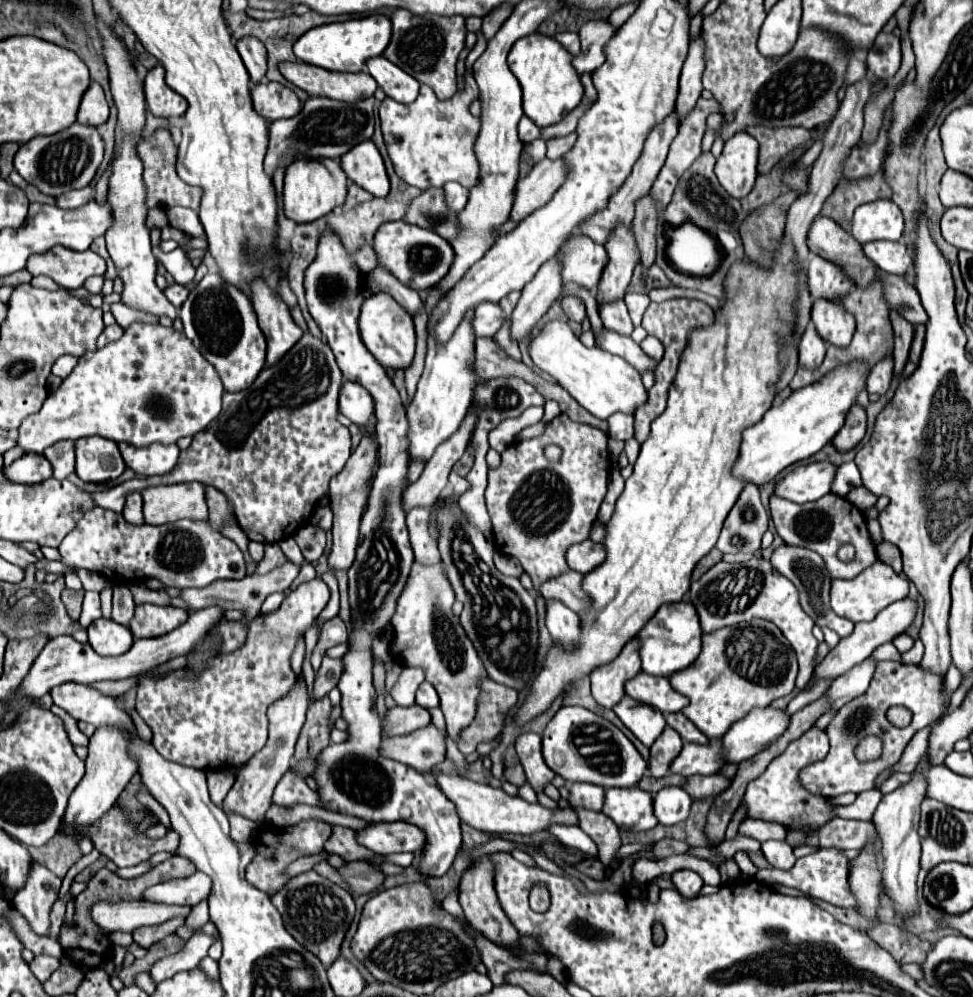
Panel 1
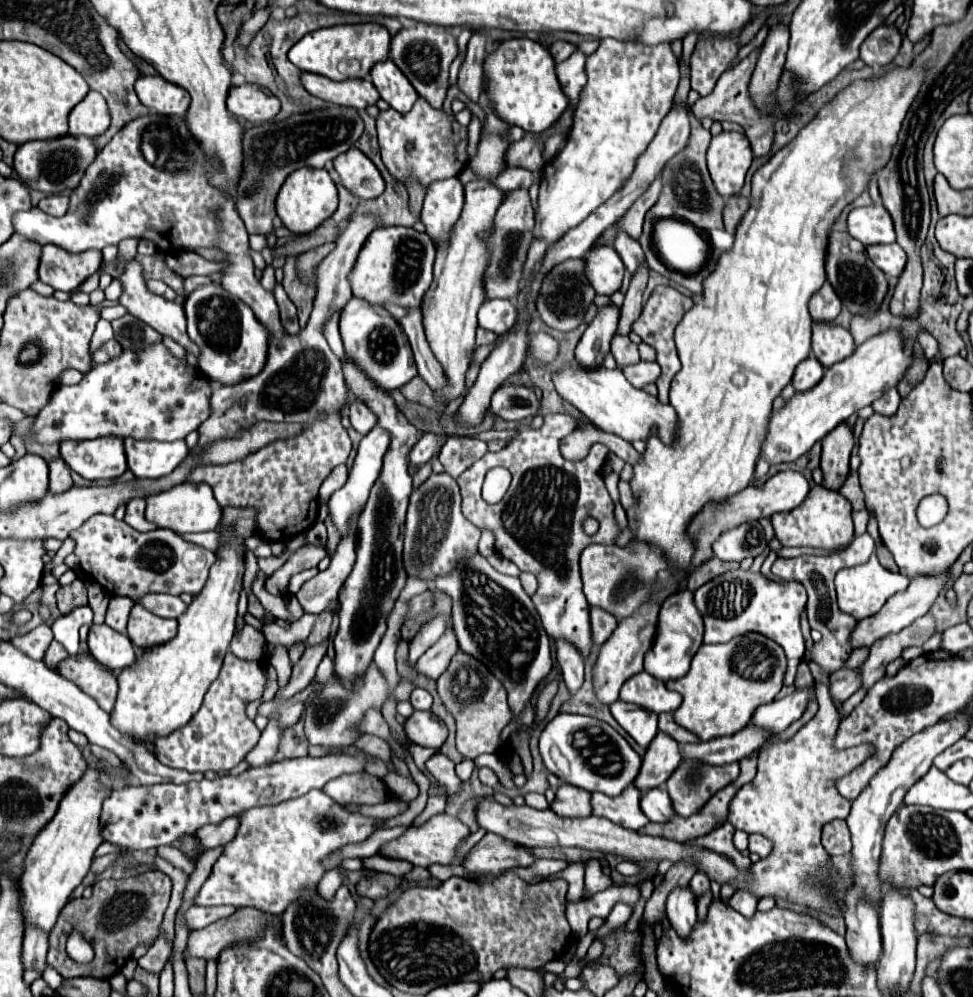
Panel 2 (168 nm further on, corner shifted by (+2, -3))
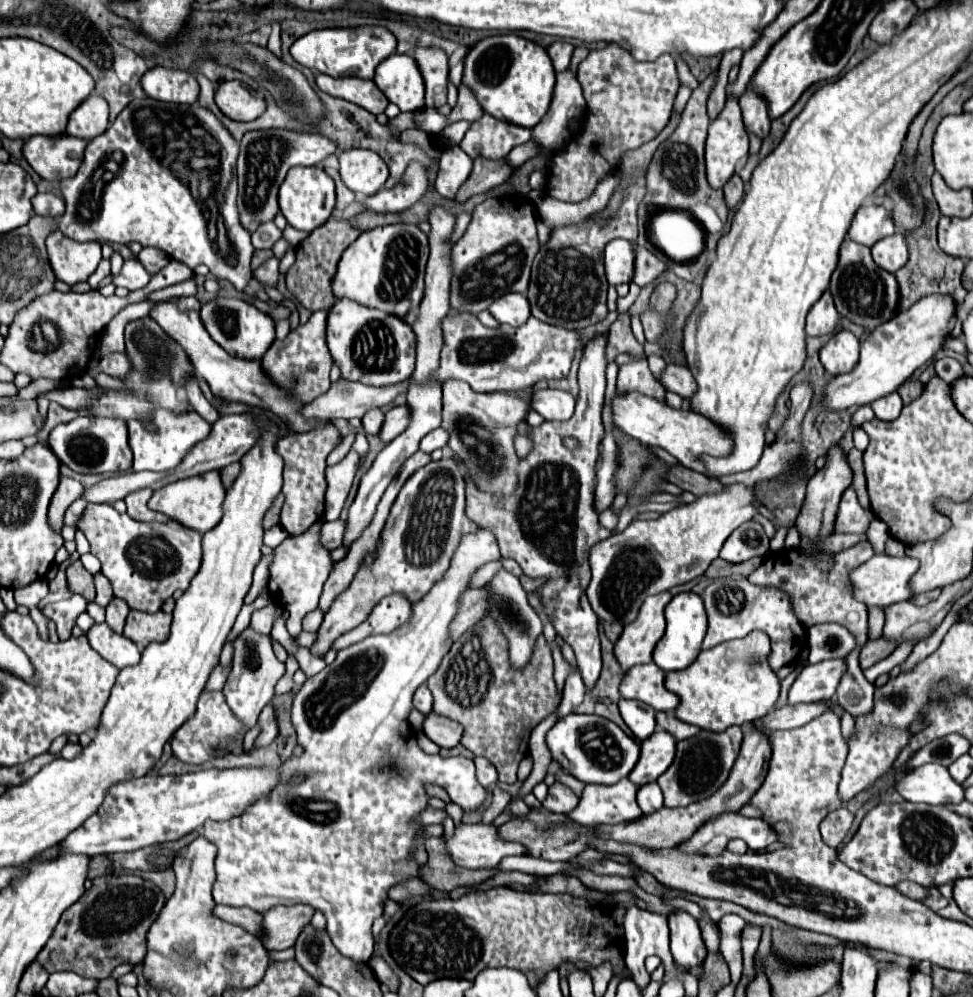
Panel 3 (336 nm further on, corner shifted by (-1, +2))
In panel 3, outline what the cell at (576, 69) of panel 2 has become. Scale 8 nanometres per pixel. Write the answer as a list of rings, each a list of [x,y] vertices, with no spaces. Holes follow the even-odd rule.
[[[570,69],[556,75],[556,89],[546,117],[532,129],[532,143],[540,149],[556,151],[568,141],[568,121],[582,115],[586,99]]]

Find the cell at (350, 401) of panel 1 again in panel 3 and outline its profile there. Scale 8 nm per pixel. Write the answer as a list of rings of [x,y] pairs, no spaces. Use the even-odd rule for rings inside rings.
[[[370,409],[364,417],[362,417],[362,427],[368,435],[378,435],[384,423],[384,413],[380,409]]]

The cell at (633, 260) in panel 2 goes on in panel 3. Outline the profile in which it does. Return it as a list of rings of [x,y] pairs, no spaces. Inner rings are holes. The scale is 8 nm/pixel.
[[[636,247],[636,275],[634,275],[636,285],[646,287],[648,283],[654,283],[666,269],[668,267],[664,261],[658,261],[658,257],[654,257],[650,251]]]

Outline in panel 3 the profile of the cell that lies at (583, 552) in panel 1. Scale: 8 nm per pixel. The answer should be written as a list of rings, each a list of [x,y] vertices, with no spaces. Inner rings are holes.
[[[730,485],[722,493],[714,493],[708,497],[700,497],[690,505],[676,507],[662,517],[654,521],[632,521],[622,533],[616,533],[614,537],[608,537],[606,541],[600,541],[598,545],[592,547],[590,551],[590,567],[592,567],[592,581],[588,585],[588,599],[598,615],[598,619],[608,621],[608,623],[622,623],[628,625],[630,621],[636,619],[640,605],[648,595],[656,595],[662,591],[668,591],[676,585],[688,583],[694,577],[702,575],[708,565],[718,557],[724,541],[728,535],[740,527],[742,523],[750,521],[756,515],[754,501],[758,501],[756,493],[744,485]]]

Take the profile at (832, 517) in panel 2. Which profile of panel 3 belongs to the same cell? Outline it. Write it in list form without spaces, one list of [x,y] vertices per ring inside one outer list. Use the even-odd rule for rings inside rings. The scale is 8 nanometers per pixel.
[[[848,487],[840,501],[834,531],[836,533],[866,533],[872,521],[874,521],[874,513],[870,509],[862,509],[854,489]]]

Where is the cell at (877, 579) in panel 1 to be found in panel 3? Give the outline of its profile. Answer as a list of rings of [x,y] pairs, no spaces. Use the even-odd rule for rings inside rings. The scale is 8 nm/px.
[[[874,555],[866,563],[862,563],[858,569],[850,573],[850,579],[854,583],[854,595],[864,601],[866,605],[878,605],[886,607],[898,601],[910,599],[910,577],[918,571],[918,559],[912,559],[908,555],[904,557],[890,557],[890,555]]]

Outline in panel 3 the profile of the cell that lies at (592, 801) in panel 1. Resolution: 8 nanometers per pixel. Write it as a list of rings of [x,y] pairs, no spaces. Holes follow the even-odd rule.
[[[556,781],[552,787],[548,787],[548,795],[542,805],[552,813],[570,813],[578,805],[578,801],[580,799],[572,793],[572,789]]]

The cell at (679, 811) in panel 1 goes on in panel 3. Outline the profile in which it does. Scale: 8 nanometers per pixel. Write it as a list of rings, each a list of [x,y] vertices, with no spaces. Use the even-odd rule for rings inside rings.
[[[658,783],[642,785],[638,789],[638,805],[640,805],[642,813],[654,813],[662,807],[662,791],[660,791]]]

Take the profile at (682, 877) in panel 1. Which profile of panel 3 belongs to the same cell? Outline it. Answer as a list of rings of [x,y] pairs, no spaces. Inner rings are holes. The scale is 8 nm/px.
[[[678,911],[670,915],[670,951],[674,963],[686,971],[700,967],[706,959],[706,947],[700,935],[700,927],[692,915]]]

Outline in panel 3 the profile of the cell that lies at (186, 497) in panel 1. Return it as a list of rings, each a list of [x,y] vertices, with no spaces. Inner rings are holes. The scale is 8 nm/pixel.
[[[208,471],[198,477],[188,477],[188,479],[164,485],[164,489],[154,491],[154,495],[148,501],[148,507],[176,519],[186,527],[206,533],[222,519],[222,501],[224,501],[224,485],[220,479],[220,471]]]

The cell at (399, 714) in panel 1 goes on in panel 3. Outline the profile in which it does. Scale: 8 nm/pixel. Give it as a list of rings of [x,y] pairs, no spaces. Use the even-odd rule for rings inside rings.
[[[430,713],[424,721],[424,733],[442,749],[456,747],[460,743],[462,731],[464,731],[462,725],[442,715],[436,715],[436,713]]]

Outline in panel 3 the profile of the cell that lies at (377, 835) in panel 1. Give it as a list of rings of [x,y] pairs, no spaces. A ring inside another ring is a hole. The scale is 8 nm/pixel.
[[[462,823],[456,827],[454,835],[446,839],[446,849],[450,851],[454,865],[466,869],[496,869],[508,855],[526,855],[522,843],[500,839],[498,827],[484,823]]]

